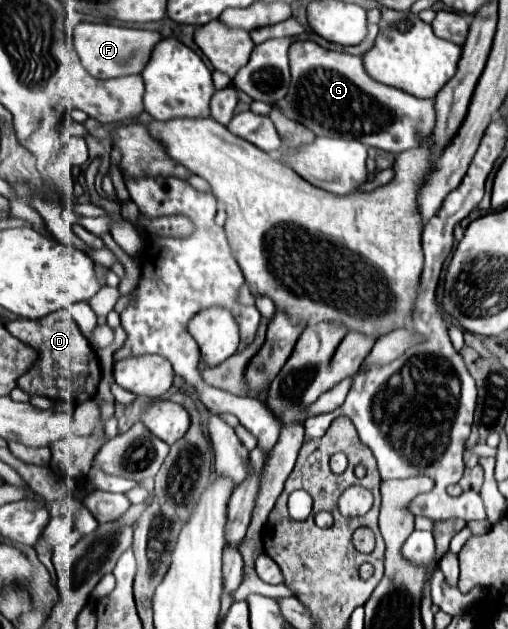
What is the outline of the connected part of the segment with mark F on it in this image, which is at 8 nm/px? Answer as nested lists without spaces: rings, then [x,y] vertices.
[[[78,23],[74,31],[74,49],[88,73],[96,79],[110,79],[110,77],[122,77],[122,75],[134,75],[142,73],[146,63],[150,61],[152,49],[160,41],[158,31],[148,29],[134,29],[134,27],[120,27],[110,23]]]

